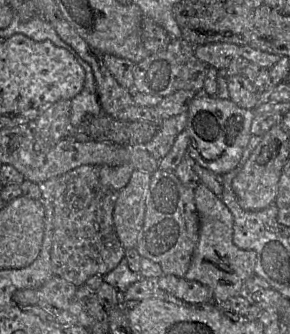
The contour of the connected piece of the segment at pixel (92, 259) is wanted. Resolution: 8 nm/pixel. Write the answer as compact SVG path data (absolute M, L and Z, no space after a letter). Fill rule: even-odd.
M124 164L117 167L108 165L83 165L58 177L53 201L53 235L51 263L54 275L79 287L93 275L112 271L122 260L125 249L121 245L113 223L113 210L120 191L130 180L134 167Z

